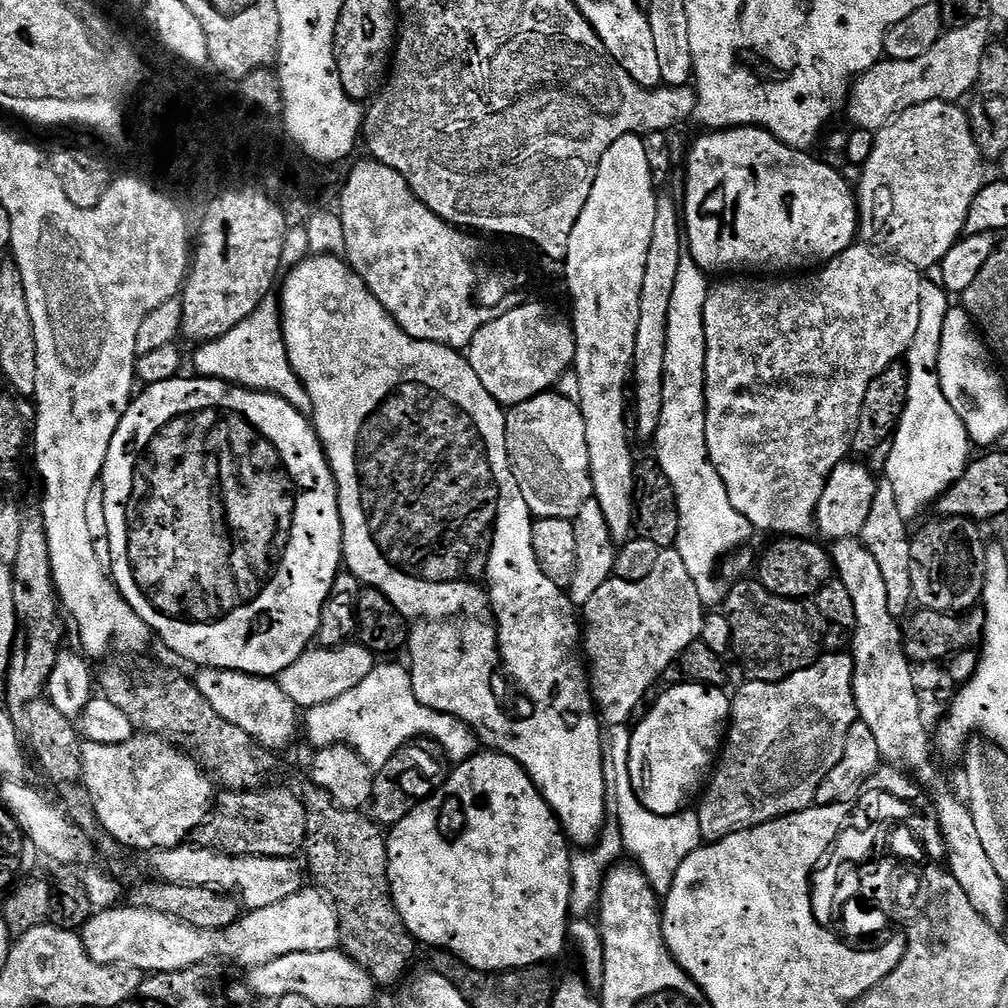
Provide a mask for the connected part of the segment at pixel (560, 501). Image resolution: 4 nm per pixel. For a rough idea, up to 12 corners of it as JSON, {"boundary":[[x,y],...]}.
{"boundary":[[549,390],[506,412],[512,473],[536,518],[593,499],[586,422]]}

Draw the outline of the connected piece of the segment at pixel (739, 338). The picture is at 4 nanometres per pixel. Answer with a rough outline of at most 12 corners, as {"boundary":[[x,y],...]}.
{"boundary":[[863,242],[708,290],[706,446],[801,538],[921,269]]}

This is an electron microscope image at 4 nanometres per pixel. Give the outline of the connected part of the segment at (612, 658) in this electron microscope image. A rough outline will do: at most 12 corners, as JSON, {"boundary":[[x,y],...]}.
{"boundary":[[675,546],[599,588],[582,652],[605,725],[700,640],[706,605]]}

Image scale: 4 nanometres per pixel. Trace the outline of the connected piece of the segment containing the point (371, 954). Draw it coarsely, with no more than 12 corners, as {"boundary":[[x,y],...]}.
{"boundary":[[314,783],[306,870],[341,949],[395,985],[418,948],[393,902],[388,843]]}

